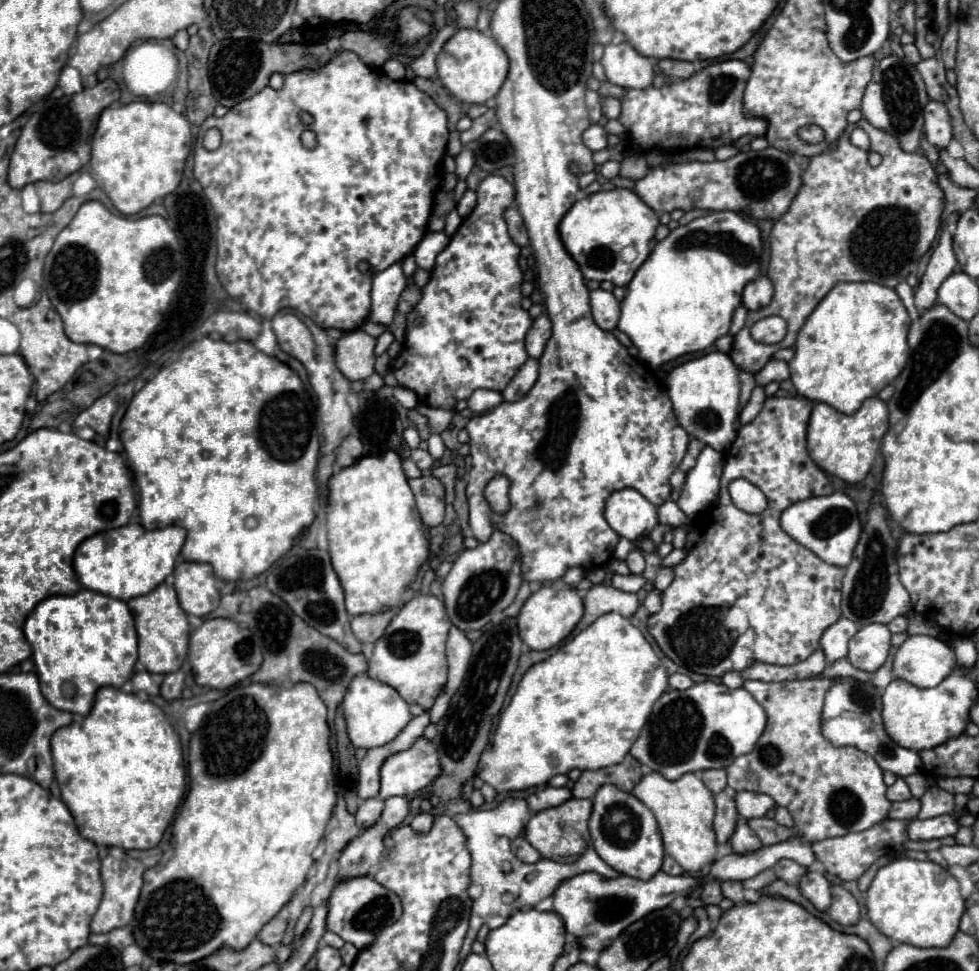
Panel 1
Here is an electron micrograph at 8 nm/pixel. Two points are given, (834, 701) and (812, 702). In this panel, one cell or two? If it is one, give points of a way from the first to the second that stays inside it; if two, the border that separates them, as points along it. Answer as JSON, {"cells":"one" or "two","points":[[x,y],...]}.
{"cells":"two","points":[[832,679],[831,687],[827,690],[824,699],[820,723],[822,735],[836,747],[850,746],[866,752],[875,759],[875,762],[880,767]]}

